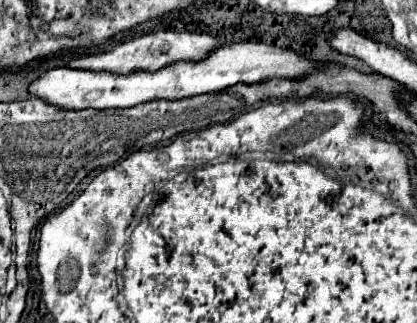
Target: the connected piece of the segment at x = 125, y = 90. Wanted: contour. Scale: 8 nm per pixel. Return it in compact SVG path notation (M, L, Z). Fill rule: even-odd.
M232 42L212 50L202 60L178 60L158 70L132 70L128 74L116 74L108 70L78 70L78 68L54 68L48 70L42 78L32 82L30 94L40 96L50 104L82 110L82 108L130 108L154 98L178 100L186 96L218 92L222 88L234 86L238 82L254 84L266 78L302 78L312 72L314 62L298 56L292 50L254 44L254 42Z

